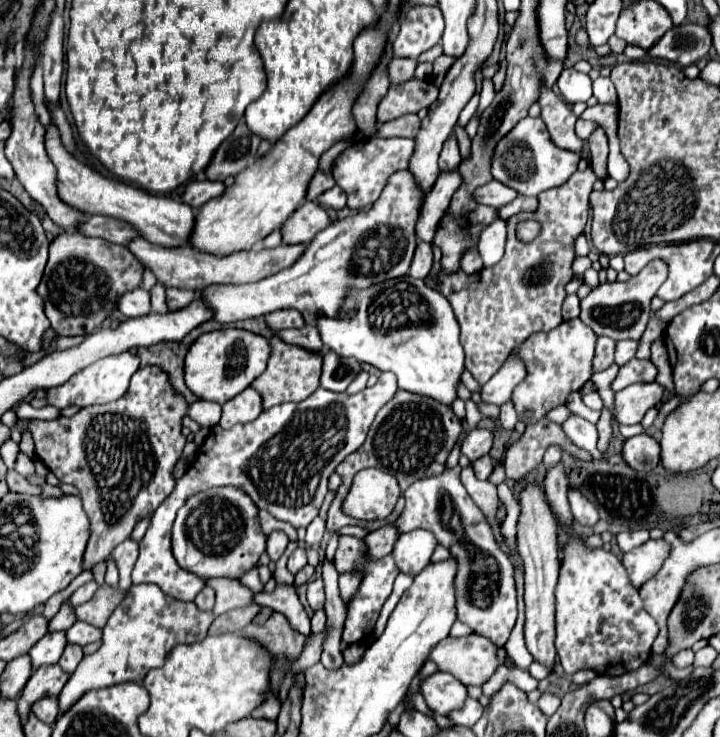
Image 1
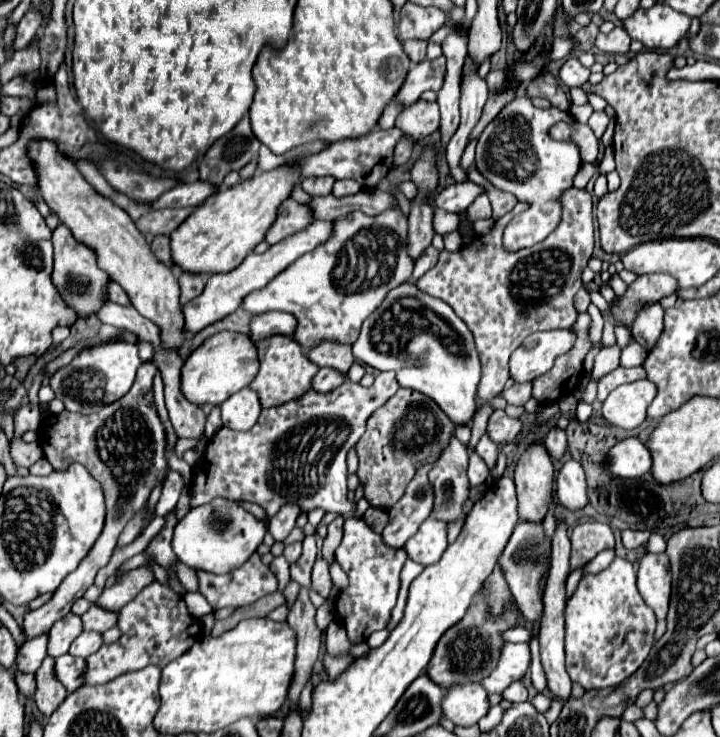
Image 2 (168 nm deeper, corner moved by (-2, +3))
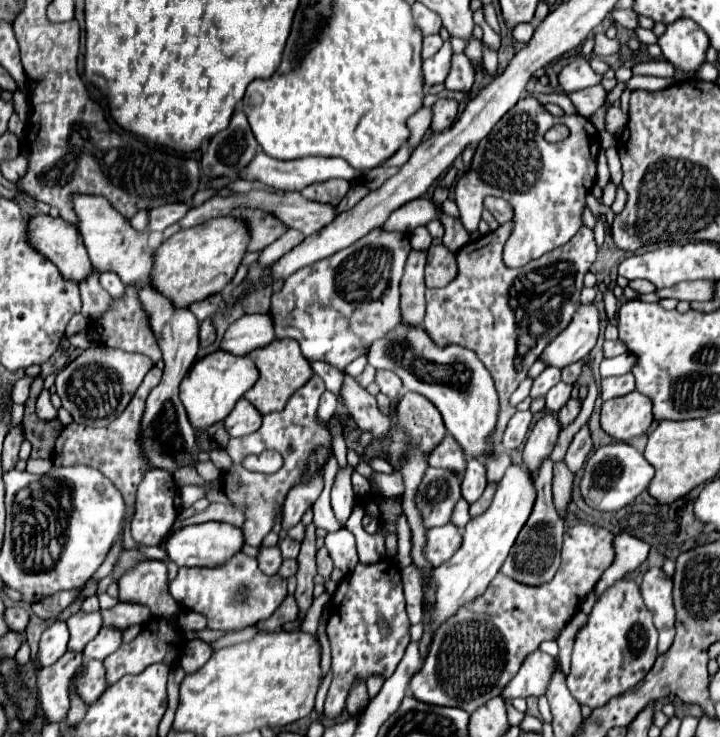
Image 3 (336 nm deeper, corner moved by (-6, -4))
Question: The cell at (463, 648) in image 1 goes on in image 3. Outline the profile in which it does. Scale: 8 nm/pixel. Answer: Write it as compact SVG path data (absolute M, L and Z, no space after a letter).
M533 650L523 660L523 666L515 674L515 678L511 678L511 682L503 688L501 698L513 700L519 696L527 698L527 696L545 694L553 668L555 668L555 660L549 654L545 654L541 650Z

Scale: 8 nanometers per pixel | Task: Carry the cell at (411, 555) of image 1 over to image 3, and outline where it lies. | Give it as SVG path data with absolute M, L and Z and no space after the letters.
M449 522L443 528L427 530L427 542L423 546L423 556L435 568L447 562L459 548L459 544L461 544L461 530Z

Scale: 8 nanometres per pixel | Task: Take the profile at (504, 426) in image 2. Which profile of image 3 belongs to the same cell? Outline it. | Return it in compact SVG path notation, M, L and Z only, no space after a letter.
M527 410L527 412L517 412L509 420L507 430L503 434L503 448L505 450L515 450L515 448L519 448L525 442L525 436L527 436L527 430L529 430L529 424L531 424L531 418L533 418L533 414Z

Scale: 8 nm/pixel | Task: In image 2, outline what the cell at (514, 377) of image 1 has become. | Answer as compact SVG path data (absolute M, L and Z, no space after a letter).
M553 329L529 335L523 345L511 355L511 377L515 377L517 383L537 379L553 367L559 355L567 353L573 347L575 339L577 335L573 329Z

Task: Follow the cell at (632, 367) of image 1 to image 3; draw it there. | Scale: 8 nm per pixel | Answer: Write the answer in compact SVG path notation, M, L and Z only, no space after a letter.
M633 374L601 380L601 398L603 400L625 396L625 394L629 394L633 390L635 390L635 378L633 378Z

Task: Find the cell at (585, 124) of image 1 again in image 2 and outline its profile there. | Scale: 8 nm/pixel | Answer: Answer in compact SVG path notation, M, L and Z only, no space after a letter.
M595 111L595 113L591 115L591 119L589 119L589 127L591 127L591 129L595 131L595 135L599 135L599 137L605 133L607 123L609 123L609 117L607 117L605 111Z

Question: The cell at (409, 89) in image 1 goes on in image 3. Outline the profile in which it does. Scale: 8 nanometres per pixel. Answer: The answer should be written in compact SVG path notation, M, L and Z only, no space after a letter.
M445 42L445 46L433 56L423 60L423 80L425 80L425 88L435 86L435 84L443 84L447 74L449 74L449 66L451 66L451 46L449 42Z

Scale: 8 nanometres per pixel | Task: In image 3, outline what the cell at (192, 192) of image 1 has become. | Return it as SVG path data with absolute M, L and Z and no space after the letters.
M185 202L159 206L159 208L155 208L155 210L149 212L149 228L151 230L165 230L167 226L179 222L189 210L191 210L191 206L185 204Z

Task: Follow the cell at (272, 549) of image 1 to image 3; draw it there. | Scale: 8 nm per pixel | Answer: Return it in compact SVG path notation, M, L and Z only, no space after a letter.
M317 474L303 486L293 486L285 498L283 504L283 516L281 516L281 528L289 530L295 524L301 522L303 514L313 506L313 502L319 498L323 490L323 476Z

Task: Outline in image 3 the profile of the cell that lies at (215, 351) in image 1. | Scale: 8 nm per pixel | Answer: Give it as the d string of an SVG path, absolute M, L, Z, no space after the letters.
M217 350L213 354L199 358L191 366L187 378L183 378L183 382L181 382L181 402L187 410L191 424L195 428L207 428L207 426L223 420L225 416L229 416L229 412L233 410L237 400L247 390L251 390L251 386L255 386L257 378L259 378L259 370L249 356L235 356L235 354Z

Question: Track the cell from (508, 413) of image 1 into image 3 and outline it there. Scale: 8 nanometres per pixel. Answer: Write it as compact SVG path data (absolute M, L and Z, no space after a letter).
M545 368L535 380L533 380L533 386L531 386L531 400L537 400L537 398L543 398L557 382L561 380L561 372L559 368Z

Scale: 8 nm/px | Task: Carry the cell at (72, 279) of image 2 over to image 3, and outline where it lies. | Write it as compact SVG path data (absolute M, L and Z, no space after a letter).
M39 214L39 216L31 218L31 222L29 222L29 242L41 254L47 254L47 258L59 268L63 278L73 280L73 282L83 282L85 278L89 278L89 274L93 274L91 260L87 256L87 250L81 242L81 234L75 228L75 224L65 222L63 218L51 218L51 216Z

